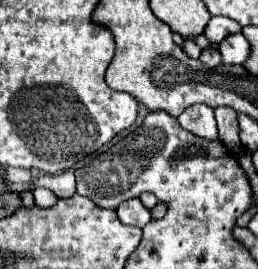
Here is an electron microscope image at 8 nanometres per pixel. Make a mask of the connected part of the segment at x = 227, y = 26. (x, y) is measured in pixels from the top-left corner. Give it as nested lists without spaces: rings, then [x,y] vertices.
[[[217,16],[217,18],[211,18],[205,26],[205,36],[209,38],[209,42],[213,44],[219,44],[223,38],[227,38],[231,32],[241,32],[241,26],[231,20],[231,18],[225,18],[225,16]]]

